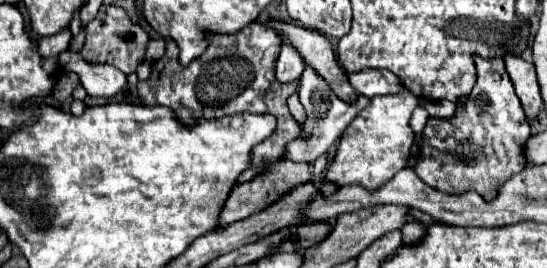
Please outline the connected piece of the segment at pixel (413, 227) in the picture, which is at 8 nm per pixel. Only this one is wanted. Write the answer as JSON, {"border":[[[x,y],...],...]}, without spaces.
{"border":[[[407,222],[401,229],[403,234],[403,243],[413,245],[422,240],[425,235],[425,230],[419,222]]]}

